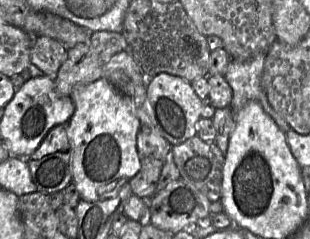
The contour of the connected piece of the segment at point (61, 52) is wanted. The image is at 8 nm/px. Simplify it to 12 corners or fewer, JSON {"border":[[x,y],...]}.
{"border":[[35,36],[31,63],[54,80],[67,49]]}

